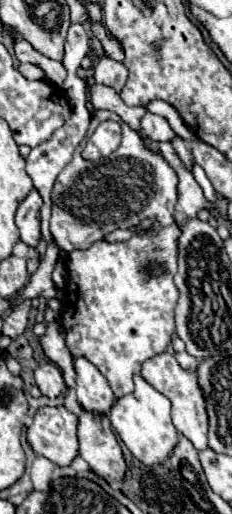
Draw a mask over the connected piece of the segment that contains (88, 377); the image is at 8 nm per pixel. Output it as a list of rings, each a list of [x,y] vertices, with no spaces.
[[[82,356],[74,358],[74,370],[76,370],[78,402],[86,410],[106,414],[108,408],[112,408],[112,400],[116,400],[108,380],[100,374],[100,370],[90,360]]]

